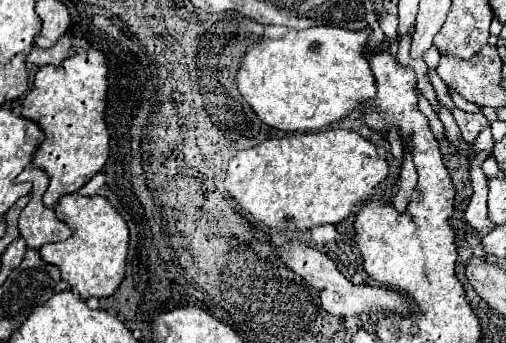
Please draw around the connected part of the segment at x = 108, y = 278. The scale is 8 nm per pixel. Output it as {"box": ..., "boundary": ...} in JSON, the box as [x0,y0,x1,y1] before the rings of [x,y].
{"box":[38,194,128,300],"boundary":[[[66,194],[54,206],[56,216],[68,224],[72,236],[64,242],[46,244],[38,250],[40,258],[46,264],[58,266],[64,282],[70,284],[78,292],[82,300],[92,296],[108,298],[116,292],[120,282],[124,280],[126,254],[128,254],[128,226],[122,216],[112,208],[112,204],[104,196],[82,196],[82,194]]]}

